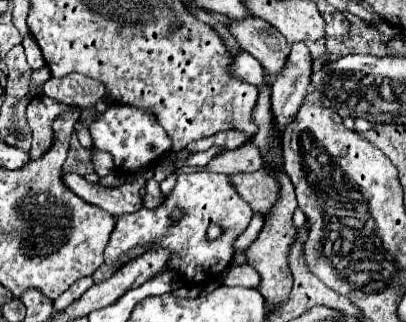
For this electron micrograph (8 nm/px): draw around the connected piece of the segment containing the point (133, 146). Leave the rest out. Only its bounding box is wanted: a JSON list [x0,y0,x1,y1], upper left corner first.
[89,104,171,174]

